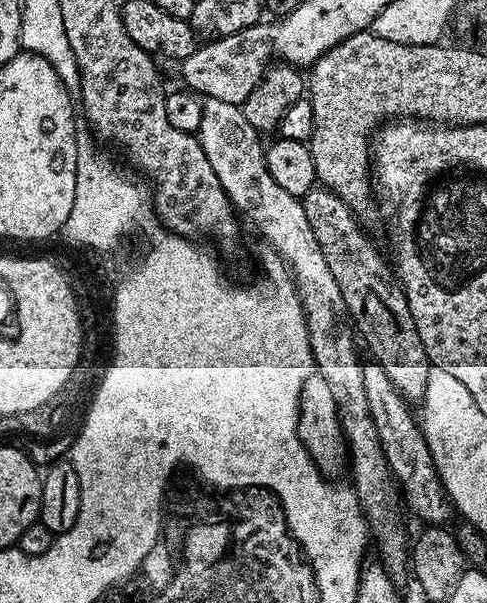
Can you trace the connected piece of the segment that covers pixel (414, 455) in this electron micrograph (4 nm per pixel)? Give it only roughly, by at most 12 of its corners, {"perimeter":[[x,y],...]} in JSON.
{"perimeter":[[362,363],[376,437],[405,510],[452,504],[416,417],[379,363]]}

